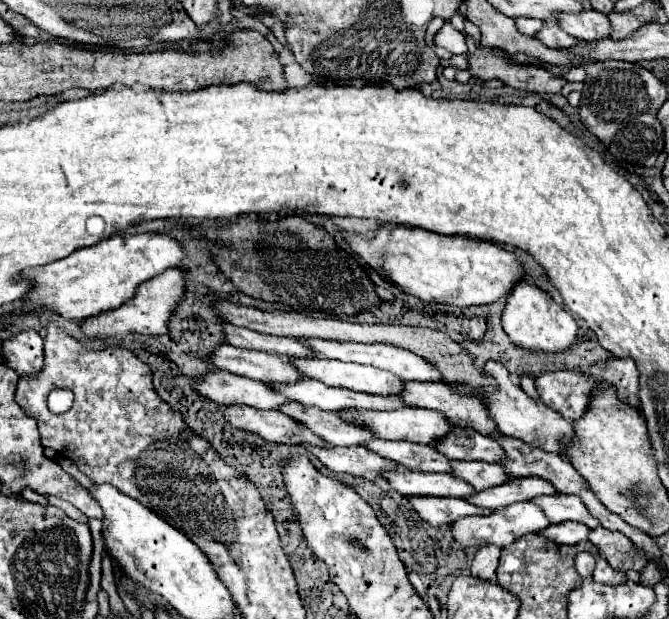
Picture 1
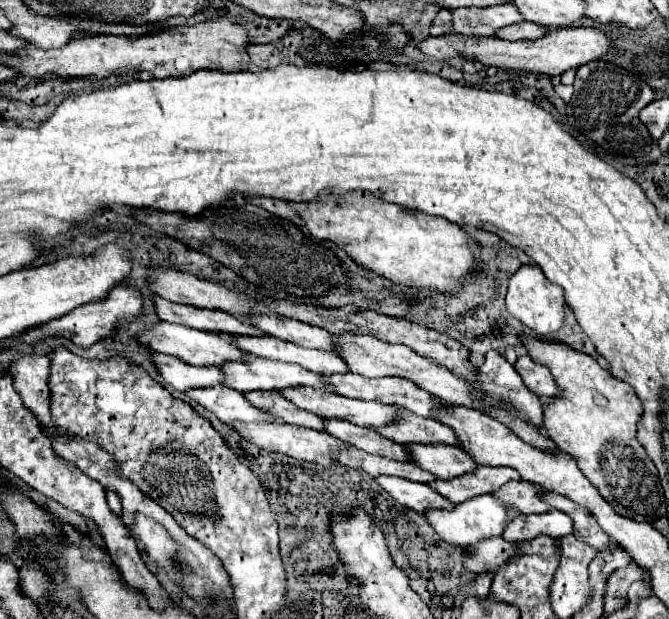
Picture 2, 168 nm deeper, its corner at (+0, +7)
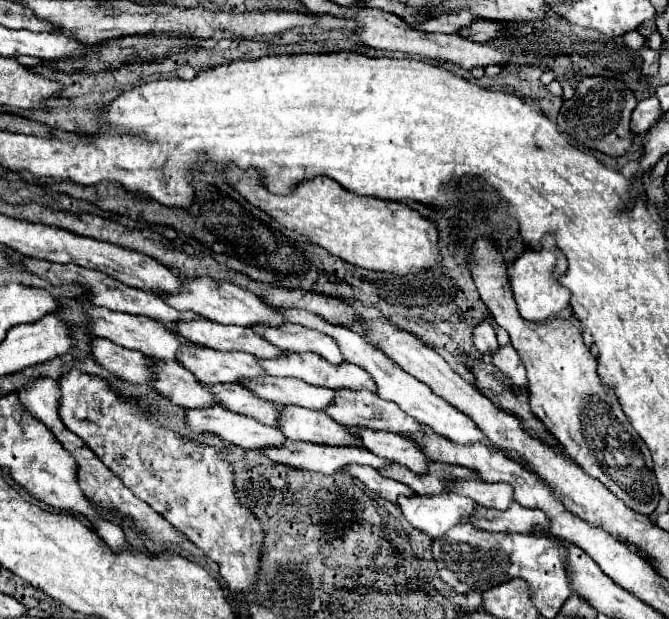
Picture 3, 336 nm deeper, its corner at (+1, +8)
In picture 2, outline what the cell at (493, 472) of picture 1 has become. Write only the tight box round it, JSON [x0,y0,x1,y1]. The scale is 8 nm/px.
[408,445,478,479]

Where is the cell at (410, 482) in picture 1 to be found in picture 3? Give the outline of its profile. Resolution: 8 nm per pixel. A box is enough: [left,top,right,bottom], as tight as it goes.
[263,440,393,474]

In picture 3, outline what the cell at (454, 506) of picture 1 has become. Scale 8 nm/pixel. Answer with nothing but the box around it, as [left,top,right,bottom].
[343,464,413,502]

